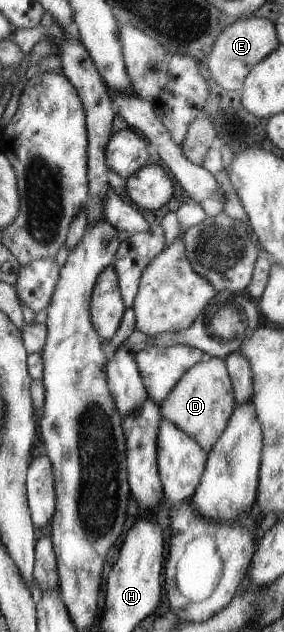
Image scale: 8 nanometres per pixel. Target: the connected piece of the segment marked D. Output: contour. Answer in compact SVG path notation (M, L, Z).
M207 358L197 362L177 380L160 403L160 414L192 437L207 453L226 426L236 403L230 377L222 358Z

